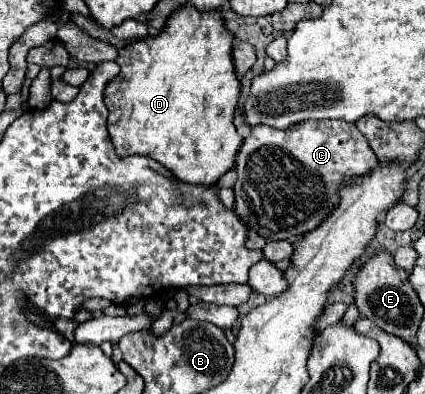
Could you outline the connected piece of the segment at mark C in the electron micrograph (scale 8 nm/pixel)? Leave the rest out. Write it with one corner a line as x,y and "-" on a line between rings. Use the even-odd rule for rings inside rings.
307,120
287,130
255,126
235,160
235,214
267,240
291,240
321,224
337,204
337,190
347,178
365,174
377,164
377,156
355,124

